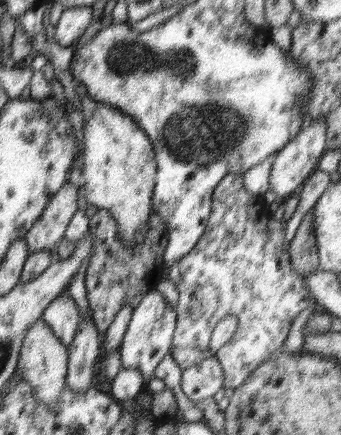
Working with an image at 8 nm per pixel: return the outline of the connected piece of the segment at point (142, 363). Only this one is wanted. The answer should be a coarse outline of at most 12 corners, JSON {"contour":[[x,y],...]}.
{"contour":[[156,289],[120,345],[124,369],[148,382],[169,354],[177,312]]}

